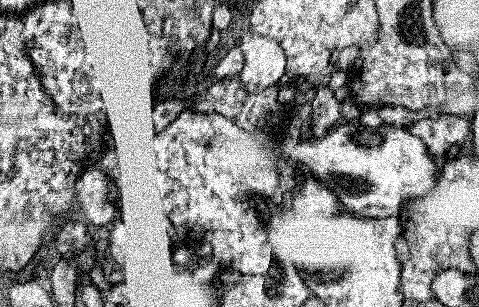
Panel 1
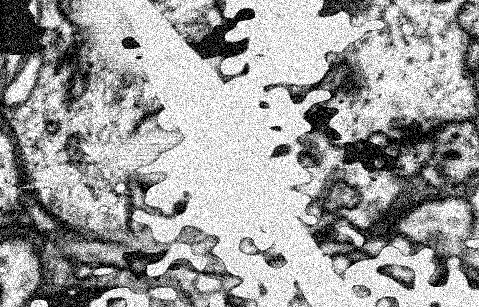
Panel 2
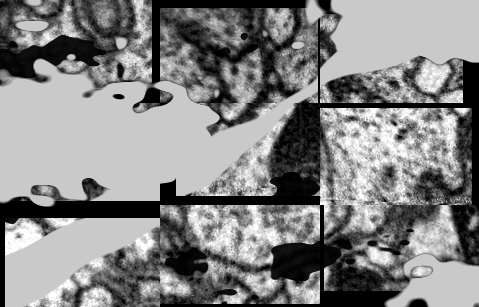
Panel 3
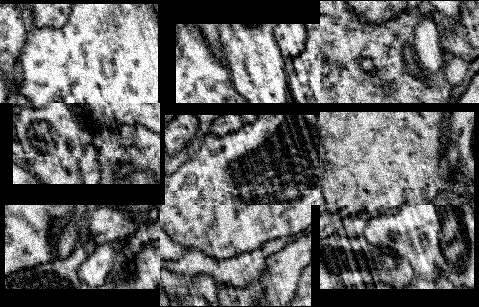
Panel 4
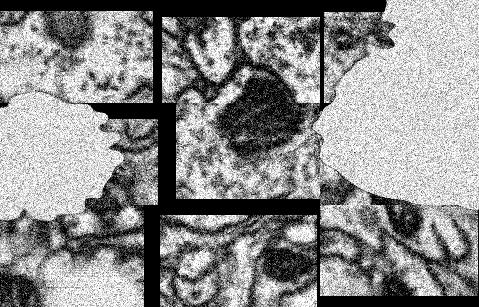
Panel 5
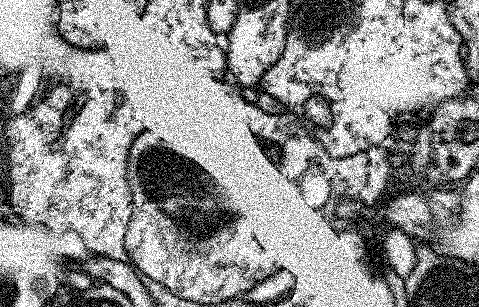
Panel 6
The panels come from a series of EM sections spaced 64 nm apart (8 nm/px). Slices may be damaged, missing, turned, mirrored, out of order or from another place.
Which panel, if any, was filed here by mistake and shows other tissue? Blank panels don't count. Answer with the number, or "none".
1

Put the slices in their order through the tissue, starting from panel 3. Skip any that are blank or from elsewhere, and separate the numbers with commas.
3, 5, 4, 6, 2

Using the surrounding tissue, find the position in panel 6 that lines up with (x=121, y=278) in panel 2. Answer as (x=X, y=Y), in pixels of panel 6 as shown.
(x=115, y=296)

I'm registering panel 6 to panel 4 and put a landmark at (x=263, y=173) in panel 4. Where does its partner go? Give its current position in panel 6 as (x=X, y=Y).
(x=204, y=186)

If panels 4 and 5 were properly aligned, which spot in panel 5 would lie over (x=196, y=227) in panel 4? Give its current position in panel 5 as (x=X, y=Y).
(x=201, y=193)

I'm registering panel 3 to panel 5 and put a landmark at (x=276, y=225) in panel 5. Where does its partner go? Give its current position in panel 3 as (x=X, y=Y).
(x=356, y=242)

